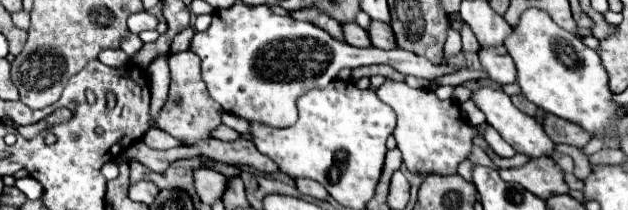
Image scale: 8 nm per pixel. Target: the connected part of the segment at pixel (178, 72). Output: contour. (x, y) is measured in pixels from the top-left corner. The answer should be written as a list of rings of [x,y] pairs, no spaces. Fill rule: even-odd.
[[[184,51],[178,55],[168,57],[172,83],[170,83],[170,99],[160,111],[158,127],[170,133],[172,137],[180,139],[184,145],[194,145],[204,139],[212,139],[212,131],[222,125],[222,109],[220,105],[208,95],[206,85],[200,79],[200,61],[194,53]]]

